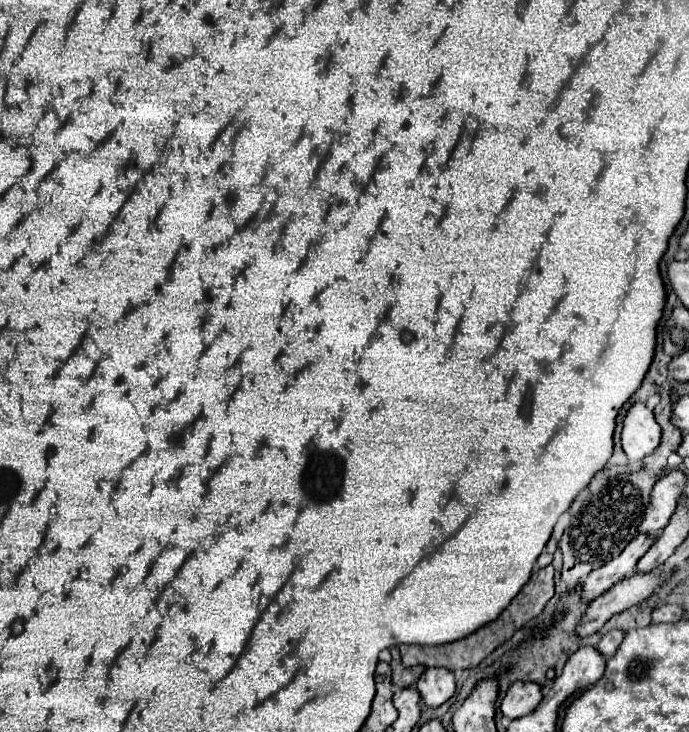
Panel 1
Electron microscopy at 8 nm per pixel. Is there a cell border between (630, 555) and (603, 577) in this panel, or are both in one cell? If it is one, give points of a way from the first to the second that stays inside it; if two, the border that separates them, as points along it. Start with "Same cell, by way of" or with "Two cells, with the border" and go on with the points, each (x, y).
Same cell, by way of (615, 563)

